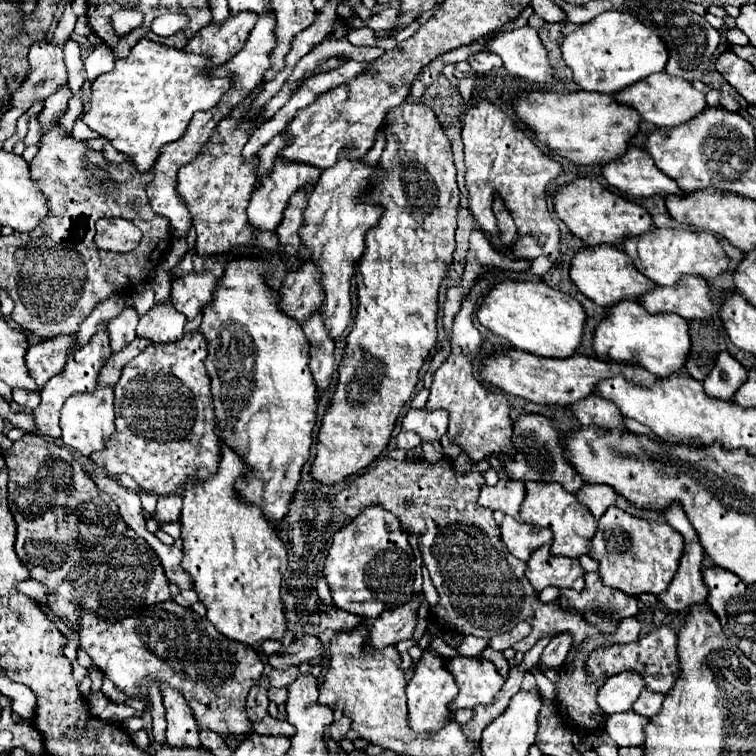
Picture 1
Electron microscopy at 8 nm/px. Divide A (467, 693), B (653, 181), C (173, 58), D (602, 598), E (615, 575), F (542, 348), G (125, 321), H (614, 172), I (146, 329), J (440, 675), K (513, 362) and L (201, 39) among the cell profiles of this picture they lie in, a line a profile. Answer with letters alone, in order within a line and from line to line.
A
B H
C
D
E
F
G
I
J
K
L

